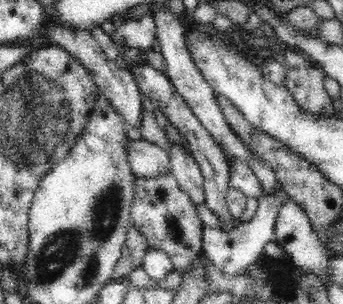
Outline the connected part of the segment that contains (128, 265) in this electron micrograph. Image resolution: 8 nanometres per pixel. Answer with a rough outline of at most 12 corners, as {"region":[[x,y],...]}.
{"region":[[131,226],[112,280],[141,267],[150,249],[140,229]]}

